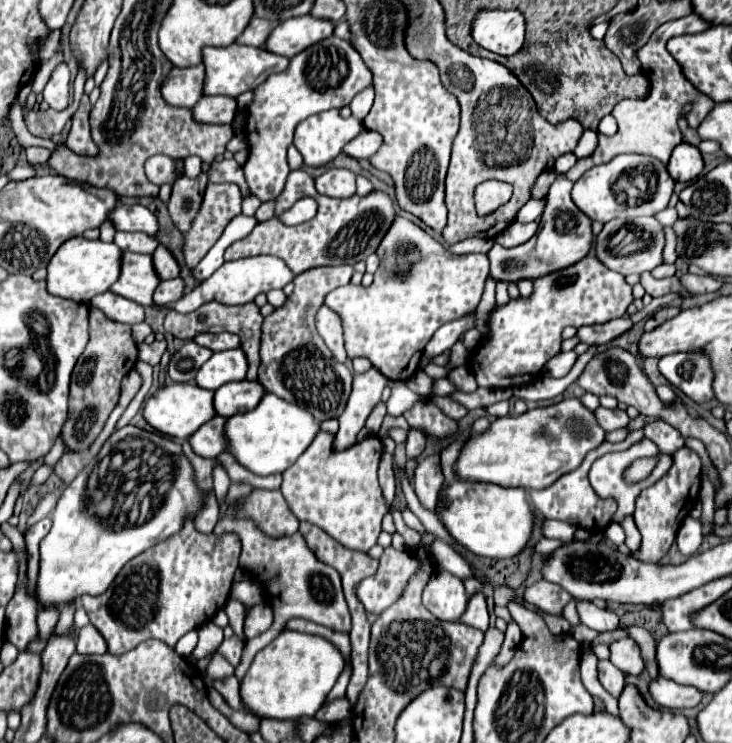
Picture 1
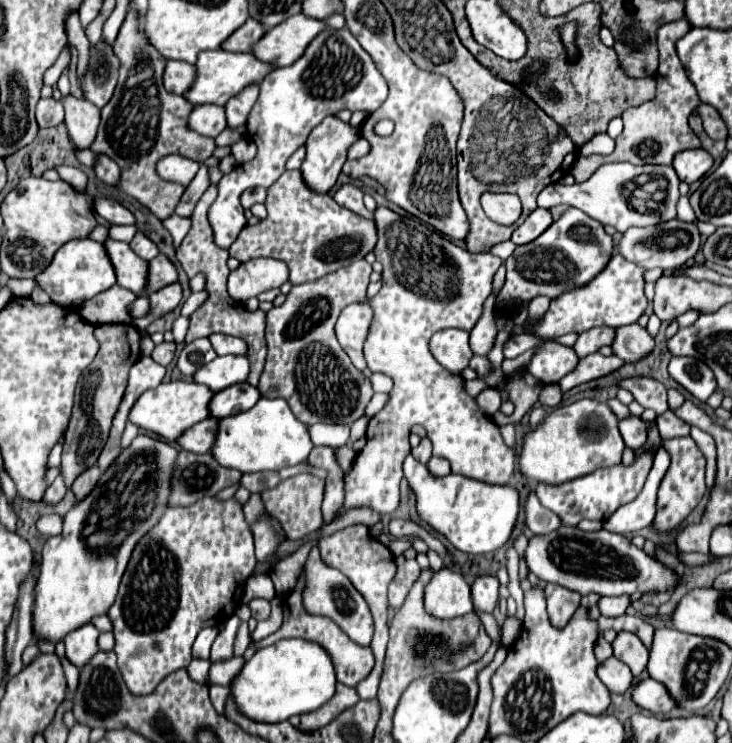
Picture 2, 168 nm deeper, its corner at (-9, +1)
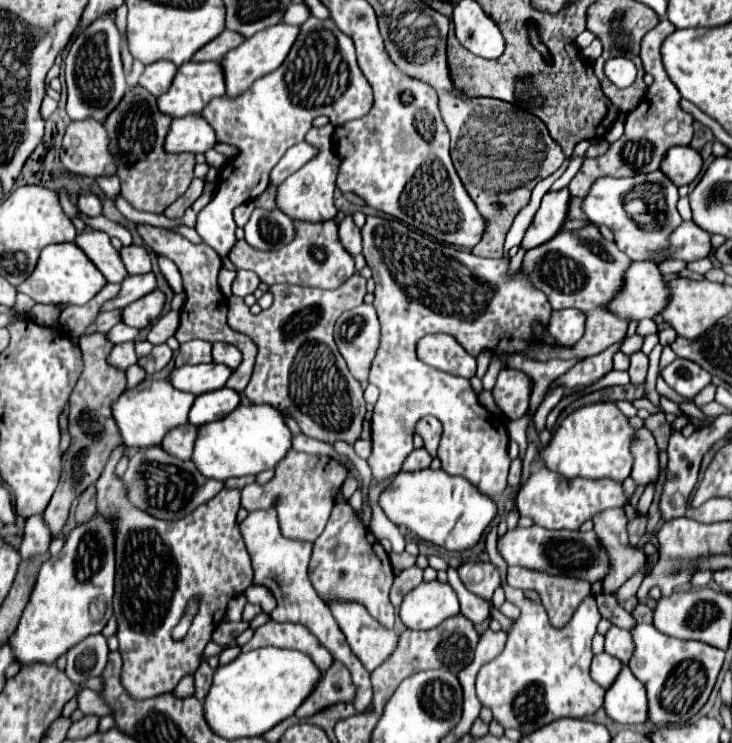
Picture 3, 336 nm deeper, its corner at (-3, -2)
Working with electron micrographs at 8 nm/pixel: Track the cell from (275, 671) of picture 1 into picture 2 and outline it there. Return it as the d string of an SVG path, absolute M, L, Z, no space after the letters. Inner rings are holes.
M285 638L273 646L261 648L245 662L241 674L231 686L241 714L255 722L283 722L289 716L309 714L327 704L335 694L335 666L331 656L317 642L307 642L301 638Z

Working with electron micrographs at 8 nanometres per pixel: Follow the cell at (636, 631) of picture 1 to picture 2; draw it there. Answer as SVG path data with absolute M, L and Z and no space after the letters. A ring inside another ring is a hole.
M625 614L625 616L615 618L613 622L609 622L607 618L599 616L597 624L599 624L599 634L603 634L605 630L615 630L615 632L621 632L621 630L627 630L627 628L629 628L631 632L635 632L635 634L643 640L643 644L647 646L647 650L651 650L651 638L653 638L653 634L655 634L655 628L653 628L653 626L651 626L645 618Z

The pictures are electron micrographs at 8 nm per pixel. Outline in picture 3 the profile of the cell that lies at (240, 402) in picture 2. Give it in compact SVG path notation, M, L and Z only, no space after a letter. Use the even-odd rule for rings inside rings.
M219 389L217 393L203 393L201 397L195 399L191 413L189 413L189 423L193 425L205 425L211 421L217 421L225 415L229 415L235 407L239 405L239 393L233 389Z

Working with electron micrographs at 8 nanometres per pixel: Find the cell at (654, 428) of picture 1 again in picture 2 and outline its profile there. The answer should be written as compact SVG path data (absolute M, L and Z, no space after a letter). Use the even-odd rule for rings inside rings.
M665 412L665 414L657 416L655 422L659 426L661 440L669 440L675 436L689 436L689 424L683 422L681 418L677 418L673 412Z

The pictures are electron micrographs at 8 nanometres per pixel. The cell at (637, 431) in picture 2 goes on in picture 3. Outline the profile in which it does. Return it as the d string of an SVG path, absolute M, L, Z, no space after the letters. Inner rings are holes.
M641 427L637 431L637 439L633 443L633 457L635 457L635 463L633 463L631 479L637 485L657 483L657 479L659 479L659 449L655 445L651 431L645 427Z

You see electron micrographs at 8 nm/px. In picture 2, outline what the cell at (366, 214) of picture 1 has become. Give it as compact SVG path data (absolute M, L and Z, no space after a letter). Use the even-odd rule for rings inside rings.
M287 170L269 190L267 190L267 212L269 216L255 224L245 226L239 238L231 244L229 256L239 262L253 258L279 258L289 266L291 284L303 284L317 280L337 268L351 264L373 252L377 244L375 220L367 220L351 210L339 206L329 194L319 194L303 182L301 170Z

